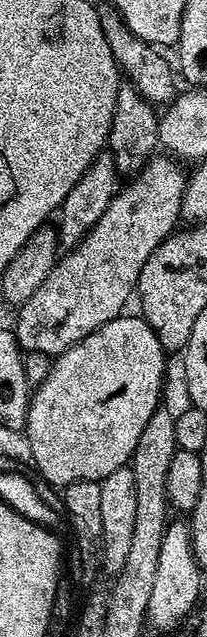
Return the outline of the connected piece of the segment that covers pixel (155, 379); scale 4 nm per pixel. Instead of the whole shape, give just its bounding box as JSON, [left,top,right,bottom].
[24,313,168,488]

